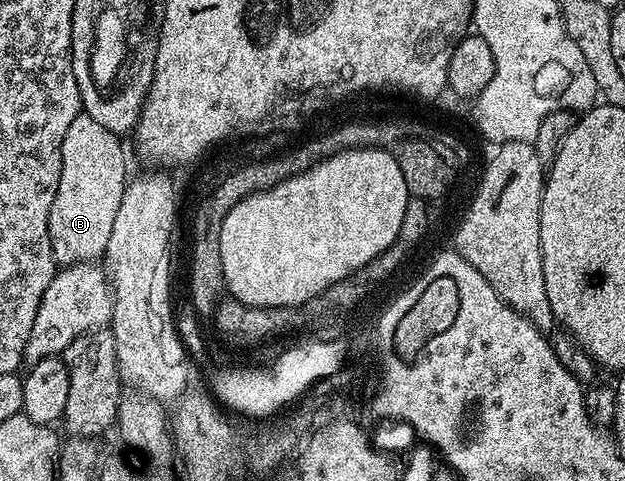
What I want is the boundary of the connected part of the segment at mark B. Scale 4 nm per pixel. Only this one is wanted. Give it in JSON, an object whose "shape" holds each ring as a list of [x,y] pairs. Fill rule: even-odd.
{"shape":[[[84,112],[68,124],[60,148],[60,184],[48,220],[55,263],[72,266],[76,262],[94,262],[105,255],[112,223],[128,181],[122,142],[119,135],[108,132],[104,124],[96,124],[96,120]]]}

